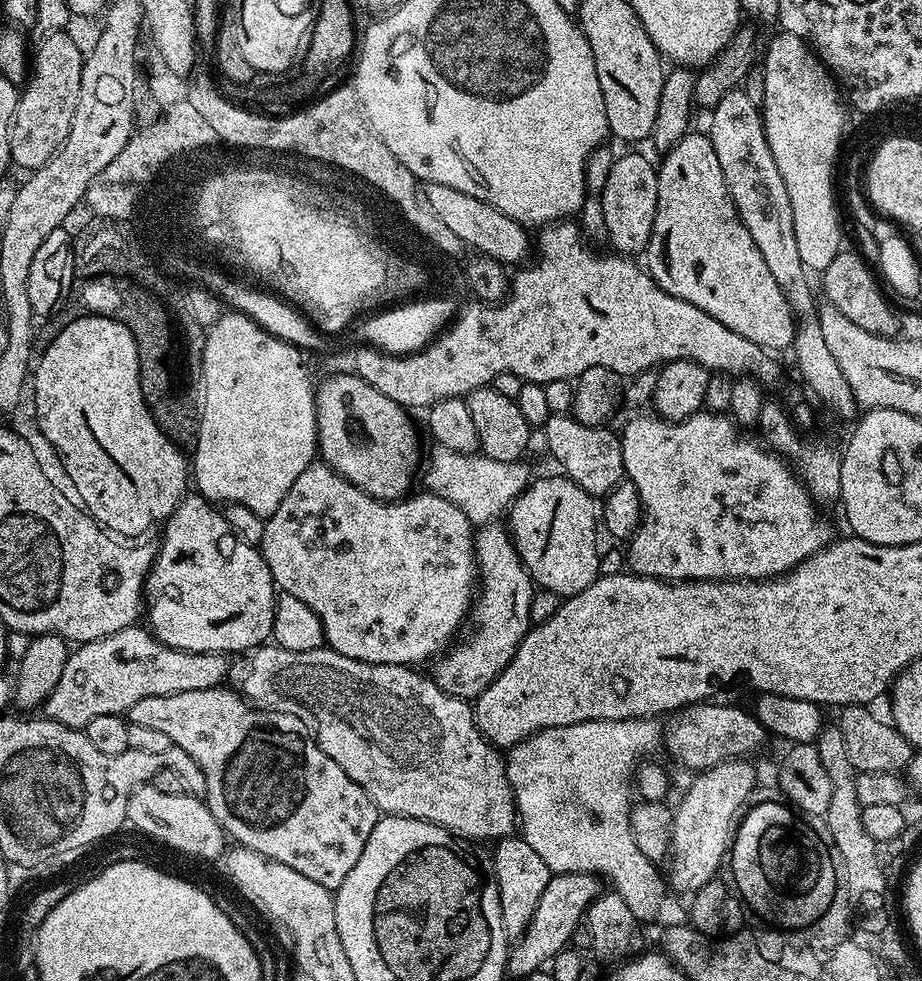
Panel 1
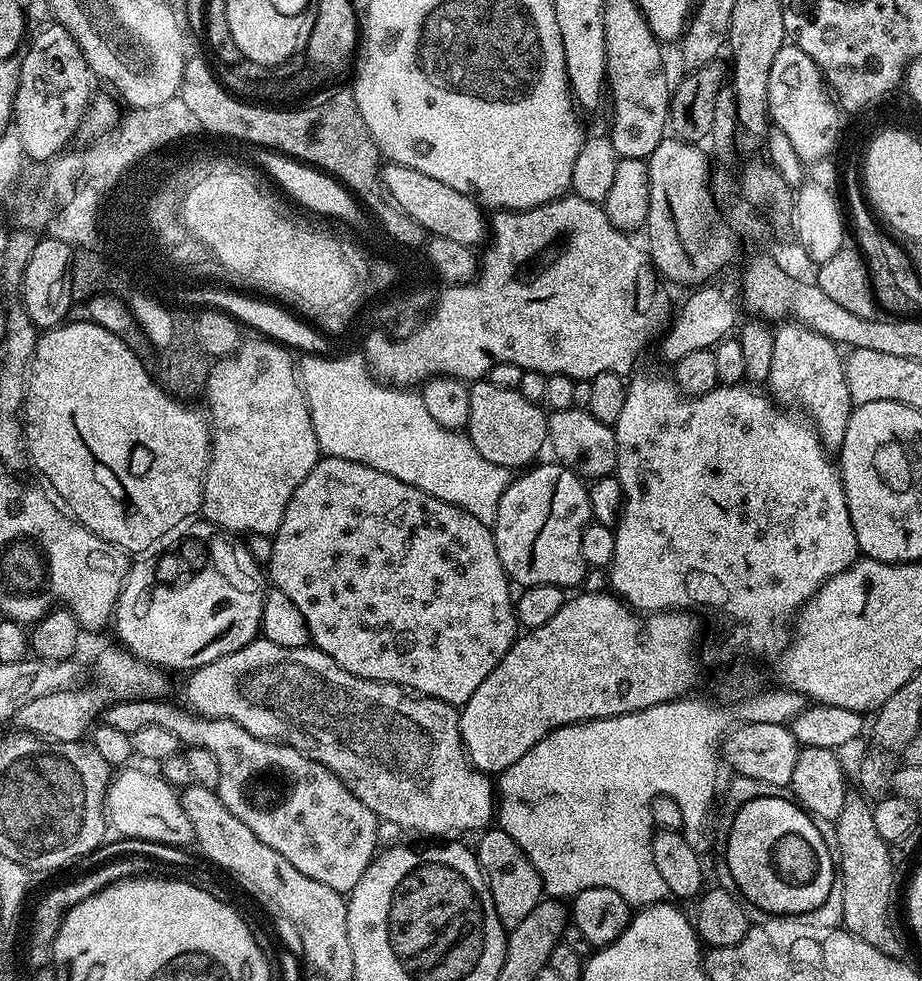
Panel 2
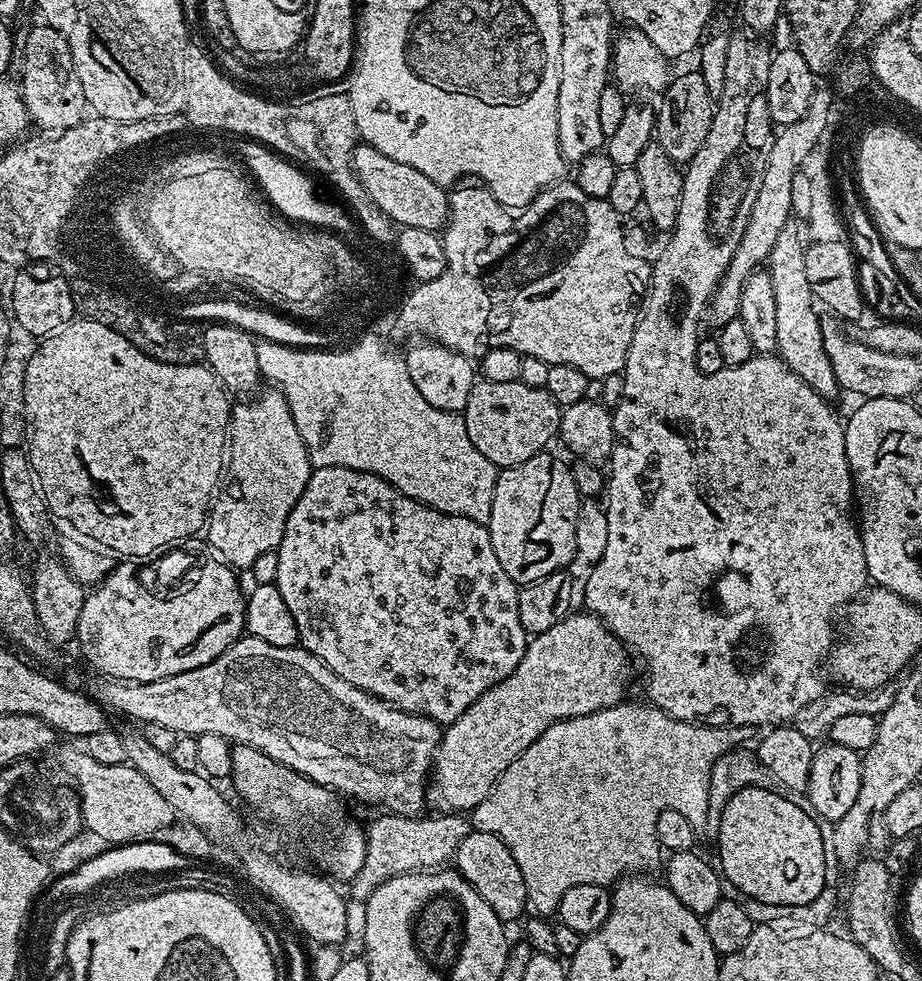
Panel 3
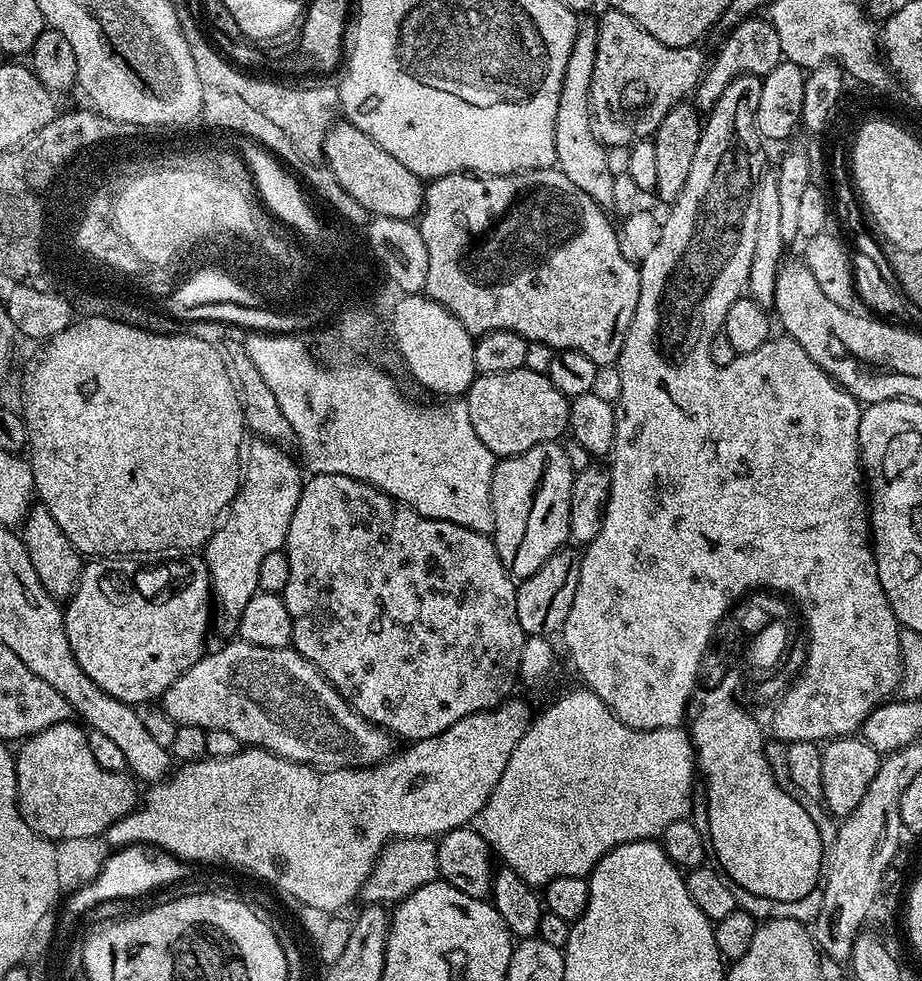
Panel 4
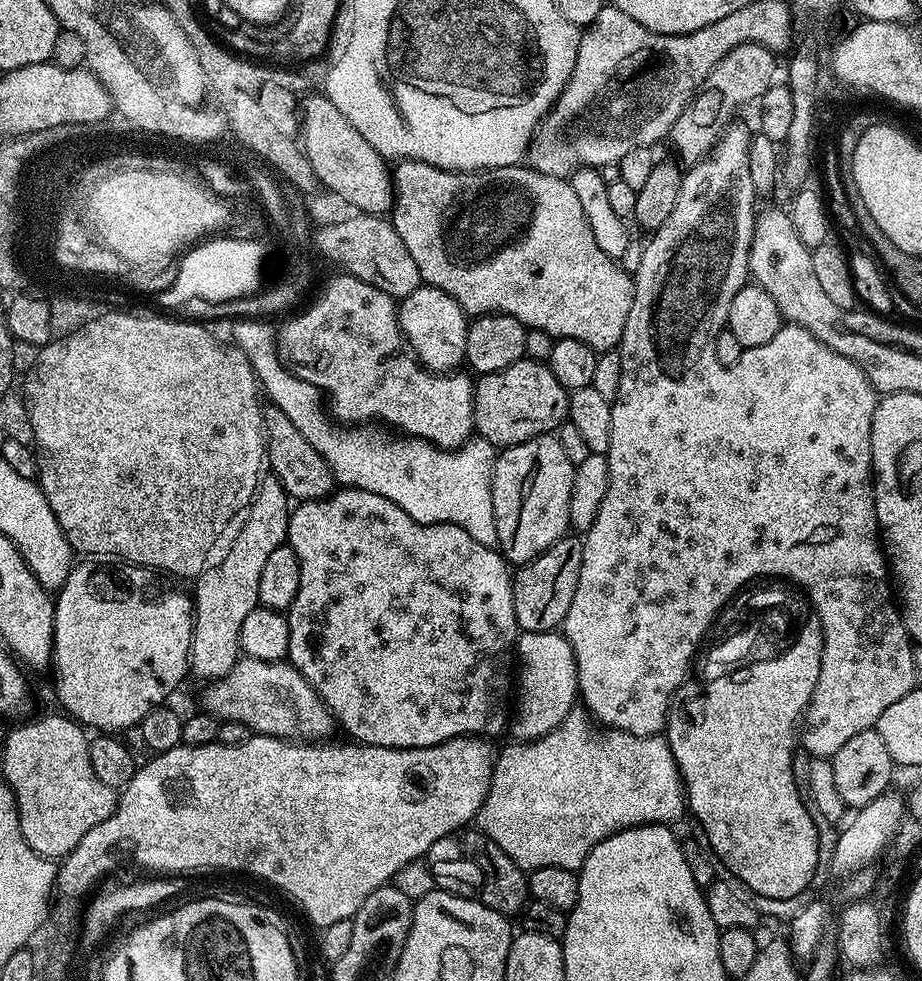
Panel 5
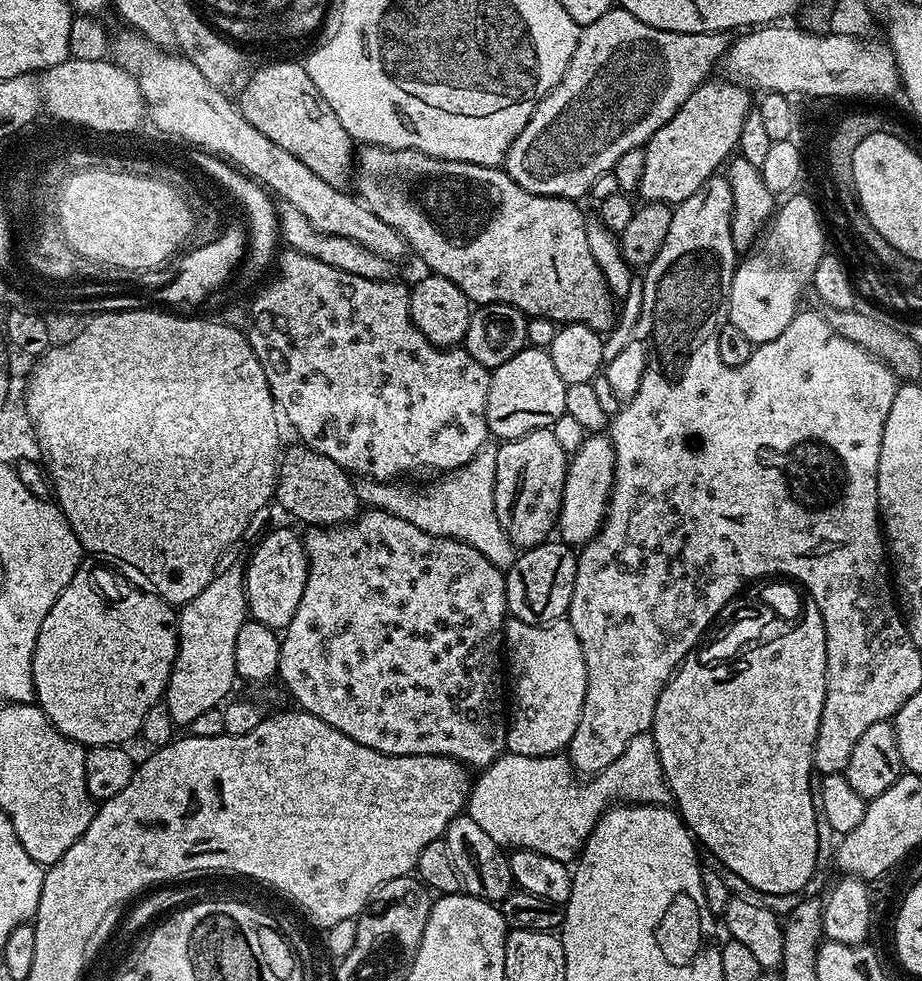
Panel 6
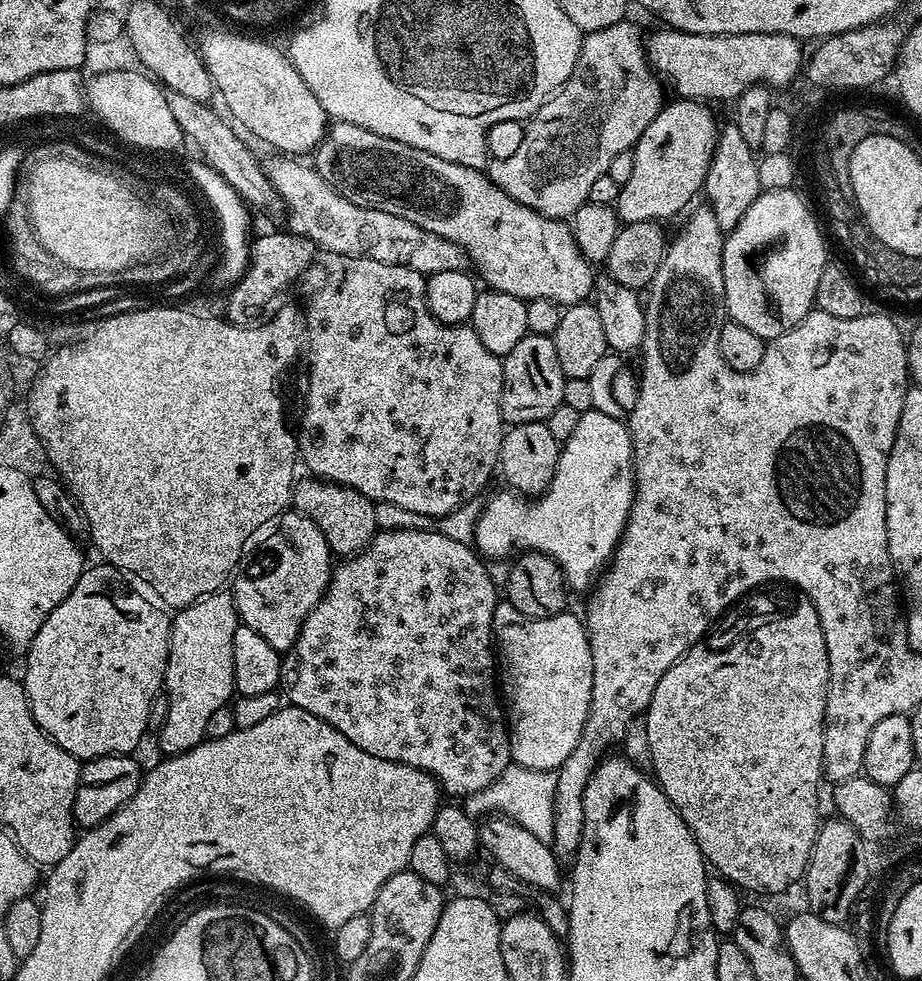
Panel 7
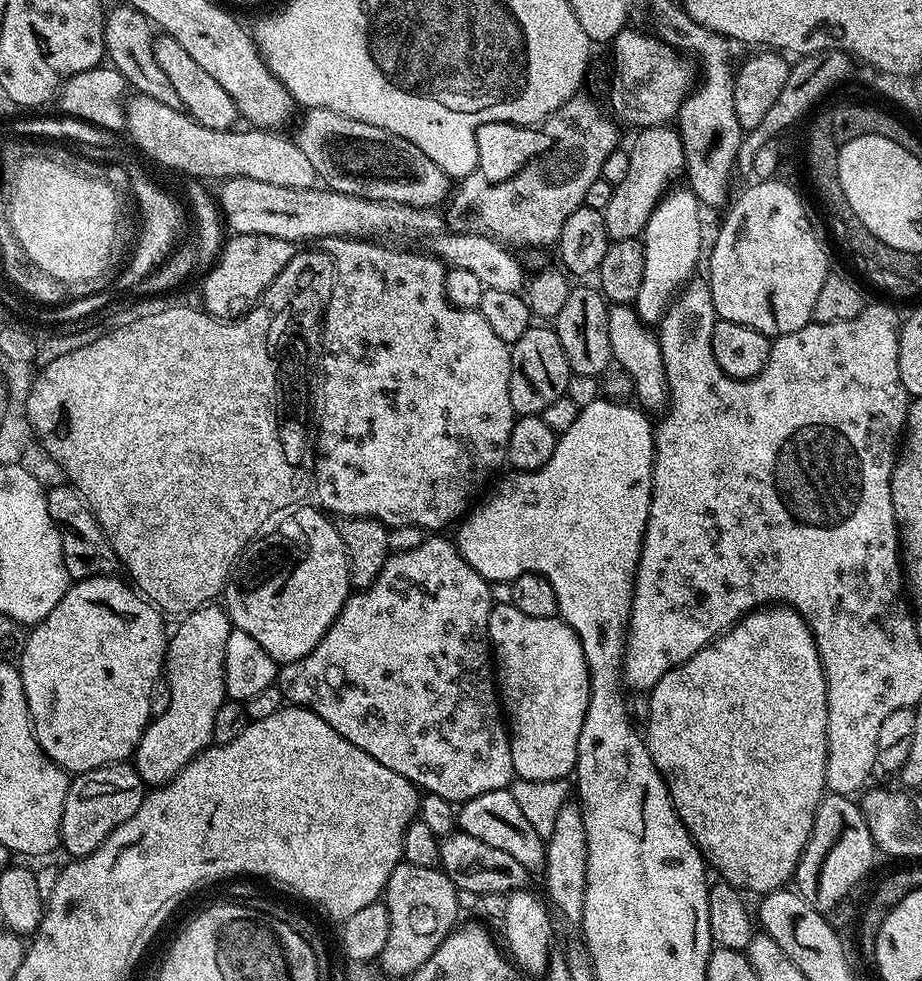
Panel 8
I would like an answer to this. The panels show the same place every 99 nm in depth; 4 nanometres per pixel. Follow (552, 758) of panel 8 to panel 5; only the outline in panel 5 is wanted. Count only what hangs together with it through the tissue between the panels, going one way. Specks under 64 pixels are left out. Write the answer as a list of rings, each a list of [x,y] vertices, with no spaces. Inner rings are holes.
[[[553,630],[551,632],[526,632],[521,631],[519,635],[516,637],[516,646],[514,649],[514,660],[515,663],[518,665],[518,672],[520,668],[520,717],[515,720],[514,723],[511,725],[512,732],[517,741],[520,742],[527,742],[529,740],[537,740],[538,738],[542,738],[546,734],[550,734],[552,730],[559,726],[561,722],[564,721],[566,718],[566,714],[570,714],[573,708],[577,707],[578,704],[578,689],[576,686],[576,663],[574,662],[574,650],[570,646],[570,642],[563,634],[559,631]]]

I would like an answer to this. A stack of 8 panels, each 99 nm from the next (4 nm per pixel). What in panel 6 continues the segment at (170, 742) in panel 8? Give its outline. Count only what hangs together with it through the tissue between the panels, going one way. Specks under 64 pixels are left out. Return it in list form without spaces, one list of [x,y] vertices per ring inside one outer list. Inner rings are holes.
[[[225,567],[217,571],[215,578],[190,602],[182,605],[176,622],[176,661],[168,679],[168,689],[162,700],[168,705],[173,725],[191,726],[194,718],[204,711],[219,708],[229,699],[232,683],[237,683],[234,666],[234,642],[238,630],[249,619],[244,568]]]

